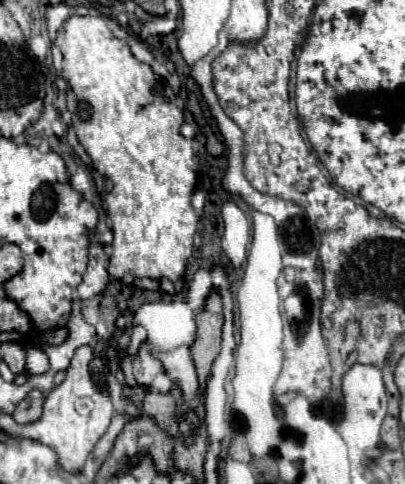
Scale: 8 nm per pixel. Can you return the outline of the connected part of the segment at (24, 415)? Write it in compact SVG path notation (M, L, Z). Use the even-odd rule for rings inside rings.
M37 390L29 392L29 396L17 404L17 408L13 412L13 420L17 424L35 422L41 416L41 408L43 408L43 394Z

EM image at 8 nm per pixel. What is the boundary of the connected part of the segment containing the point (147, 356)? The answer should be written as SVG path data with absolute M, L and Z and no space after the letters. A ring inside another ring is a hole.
M143 342L141 348L139 348L139 354L137 354L135 360L133 360L133 376L135 376L137 384L139 384L139 386L151 386L153 378L155 378L157 374L161 374L161 372L163 372L161 360L155 358L155 356L149 352L147 344Z

